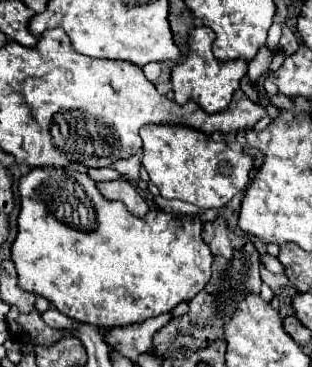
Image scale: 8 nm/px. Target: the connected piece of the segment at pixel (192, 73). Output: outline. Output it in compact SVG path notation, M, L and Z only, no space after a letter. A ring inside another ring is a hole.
M196 27L190 31L190 51L188 57L172 67L172 89L174 89L174 99L178 105L184 105L188 99L194 99L206 113L220 113L228 107L234 91L240 87L240 79L246 73L246 61L230 61L222 63L212 55L212 39L214 31L210 27Z

